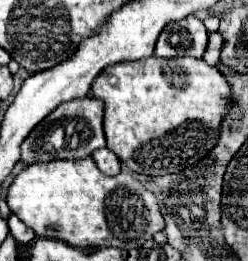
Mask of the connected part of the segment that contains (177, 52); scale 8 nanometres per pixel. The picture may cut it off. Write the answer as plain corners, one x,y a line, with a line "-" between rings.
187,16
183,20
167,24
163,28
157,46
155,56
161,58
175,58
175,56
193,56
201,58
207,48
207,28
203,22
195,16

